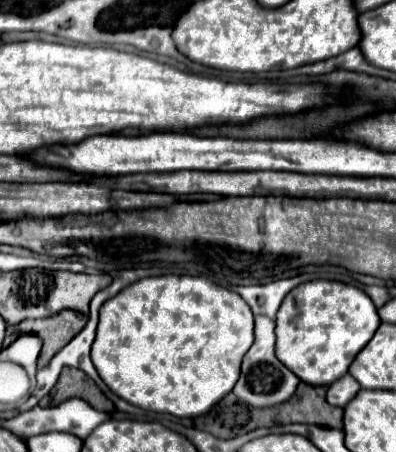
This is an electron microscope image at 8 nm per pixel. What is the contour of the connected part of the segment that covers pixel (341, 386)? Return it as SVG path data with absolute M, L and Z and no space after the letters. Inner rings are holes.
M344 375L340 377L338 381L334 381L330 387L328 387L328 403L330 405L336 405L336 407L344 407L348 405L348 401L354 399L354 395L360 391L360 385L358 381L352 377L352 375Z

